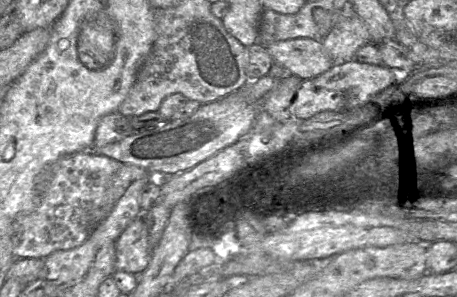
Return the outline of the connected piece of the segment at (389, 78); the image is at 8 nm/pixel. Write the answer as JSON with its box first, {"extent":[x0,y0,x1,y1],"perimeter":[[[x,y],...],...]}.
{"extent":[290,61,401,121],"perimeter":[[[355,61],[334,65],[318,77],[302,81],[291,106],[290,119],[306,121],[321,112],[358,108],[374,95],[399,82],[401,76],[400,72],[384,65],[361,64]]]}

